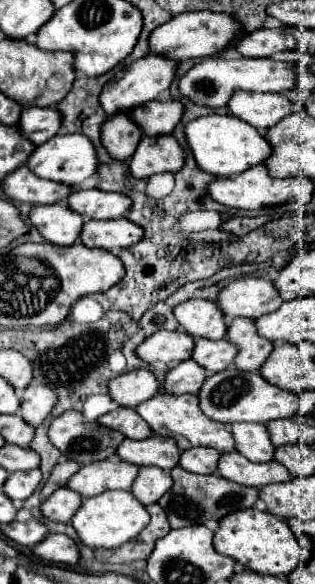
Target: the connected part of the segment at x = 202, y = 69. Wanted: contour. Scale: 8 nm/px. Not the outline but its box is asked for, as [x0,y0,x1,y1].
[178,59,296,109]

